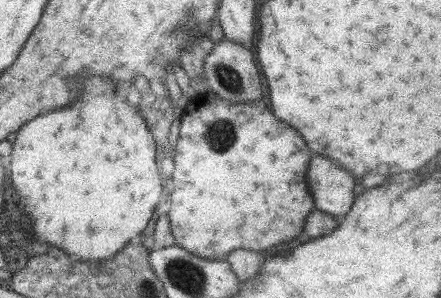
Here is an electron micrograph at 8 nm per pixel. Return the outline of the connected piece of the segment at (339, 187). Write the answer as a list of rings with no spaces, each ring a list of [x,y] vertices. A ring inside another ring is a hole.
[[[315,156],[307,172],[307,184],[315,198],[315,206],[327,214],[347,214],[353,204],[355,180],[325,156]]]

